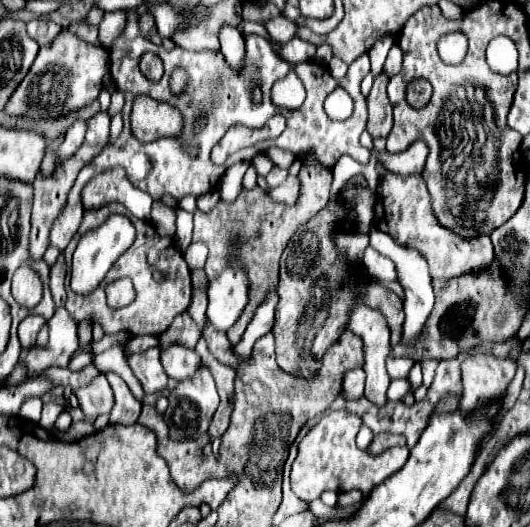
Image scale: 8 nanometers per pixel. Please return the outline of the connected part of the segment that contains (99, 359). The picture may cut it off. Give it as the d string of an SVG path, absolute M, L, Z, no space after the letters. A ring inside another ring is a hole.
M109 349L105 353L93 355L93 363L95 367L99 367L99 371L115 371L117 375L123 377L123 381L131 387L133 395L141 401L143 399L143 389L139 385L139 381L135 379L135 375L131 373L131 367L127 365L127 359L123 355L121 349Z

